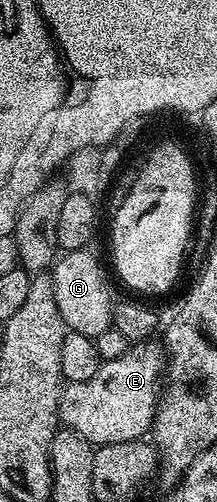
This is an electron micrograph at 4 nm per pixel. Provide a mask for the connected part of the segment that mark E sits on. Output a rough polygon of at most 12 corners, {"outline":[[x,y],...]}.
{"outline":[[160,341],[70,382],[60,425],[94,448],[144,439],[163,393]]}

